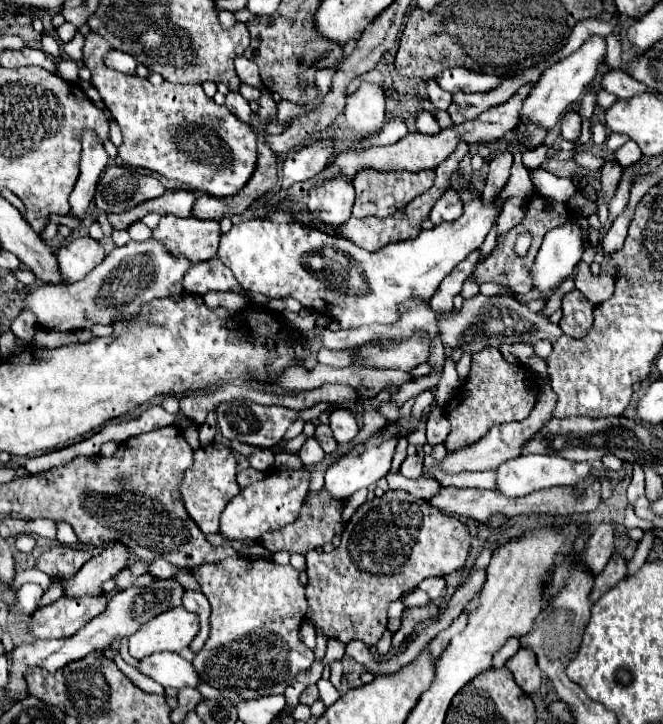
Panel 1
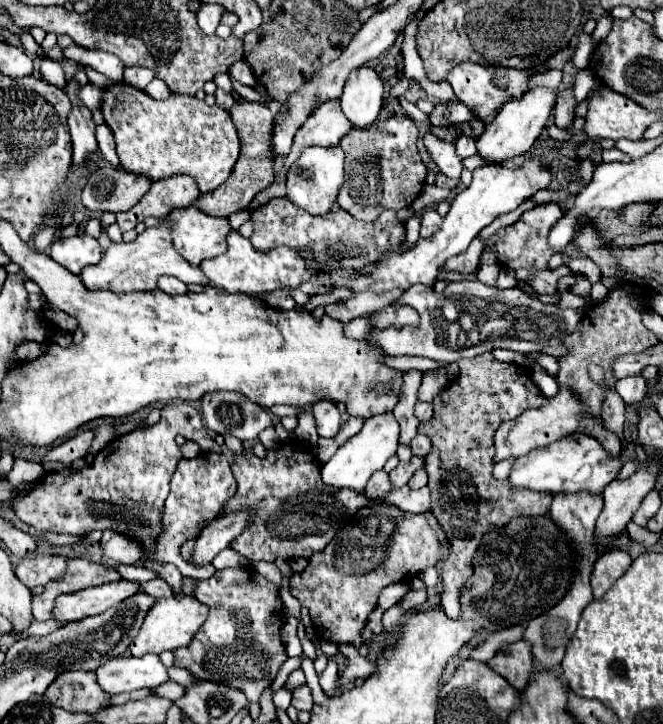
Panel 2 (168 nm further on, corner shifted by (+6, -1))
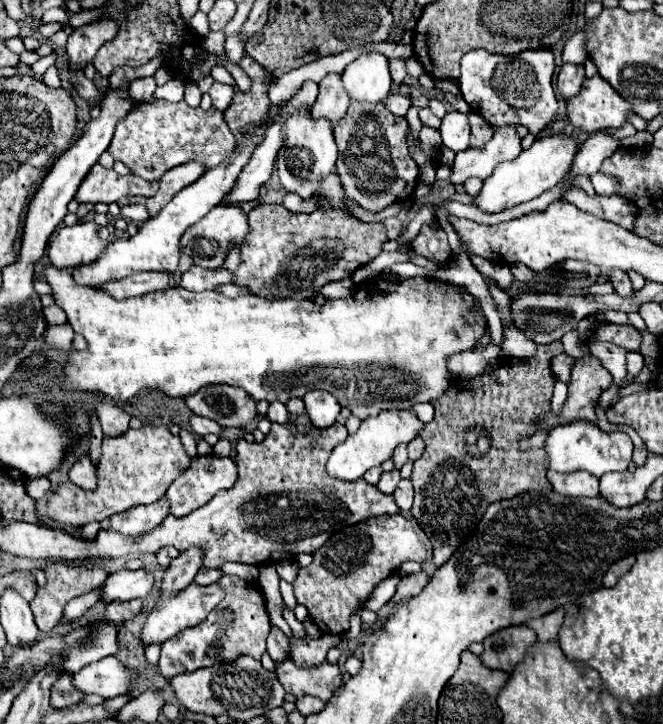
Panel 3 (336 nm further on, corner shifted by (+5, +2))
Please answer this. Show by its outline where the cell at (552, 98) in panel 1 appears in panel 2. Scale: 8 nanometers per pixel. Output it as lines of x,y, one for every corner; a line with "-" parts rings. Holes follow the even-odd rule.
537,86
533,90
529,90
527,94
523,94
521,100
513,100
507,102
501,112
497,114
497,118
485,126
483,136
479,136
477,140
477,152
493,162
505,162
505,160
513,160
515,156
521,156
525,152
531,150
531,146
535,144
535,140
541,136
541,132
545,130
547,122
549,122
549,114
553,112
555,106
555,90
547,88
547,86

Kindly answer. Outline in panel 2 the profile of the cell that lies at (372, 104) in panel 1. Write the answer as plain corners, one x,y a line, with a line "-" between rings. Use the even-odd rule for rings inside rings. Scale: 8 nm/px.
359,68
351,72
343,96
341,108
343,114
355,128
369,128
381,110
383,104
383,80
375,72
375,68

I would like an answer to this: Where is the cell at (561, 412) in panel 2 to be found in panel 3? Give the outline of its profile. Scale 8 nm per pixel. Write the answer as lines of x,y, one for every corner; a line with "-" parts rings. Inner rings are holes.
588,355
578,359
572,367
568,399
564,403
562,415
550,413
548,417
544,417
538,429
554,429
562,423
570,423
576,419
586,419
596,423
598,417
594,413
594,405
610,385
612,385
612,375
608,373
608,369
600,365
600,361
596,361
596,357

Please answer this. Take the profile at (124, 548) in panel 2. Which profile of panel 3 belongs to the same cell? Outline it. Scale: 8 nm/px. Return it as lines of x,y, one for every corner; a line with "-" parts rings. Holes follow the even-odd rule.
162,497
152,505
136,505
124,513
118,513
116,517
110,517
110,527
122,535
138,535
156,529
156,525
160,525
168,513
168,497

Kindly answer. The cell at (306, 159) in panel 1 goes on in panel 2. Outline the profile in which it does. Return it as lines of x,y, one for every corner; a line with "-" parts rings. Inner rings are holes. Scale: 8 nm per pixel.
329,100
321,106
317,106
317,110
311,112
307,122
295,134
293,148
283,162
285,170
291,170
295,166
295,160
301,156
303,148
309,148
309,146
337,146
339,140
351,128
353,128
353,124
341,112
339,100

